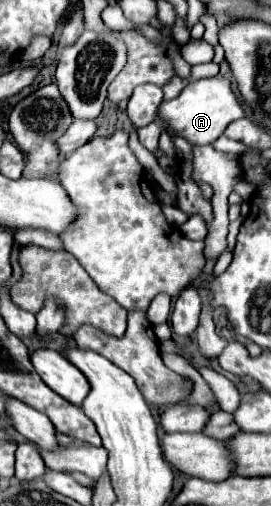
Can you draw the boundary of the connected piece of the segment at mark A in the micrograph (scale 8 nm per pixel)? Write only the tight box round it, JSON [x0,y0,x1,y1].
[158,76,244,144]

